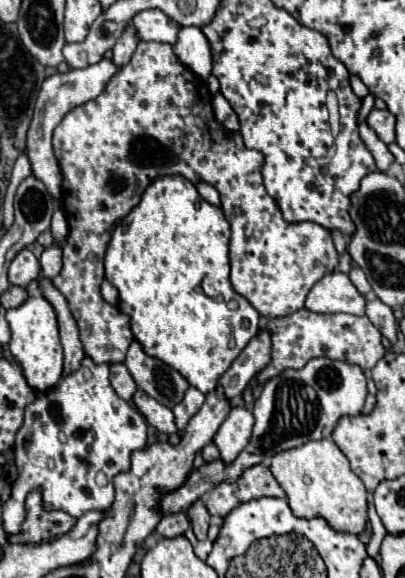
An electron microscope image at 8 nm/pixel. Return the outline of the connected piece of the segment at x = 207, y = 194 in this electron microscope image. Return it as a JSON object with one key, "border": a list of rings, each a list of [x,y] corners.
{"border":[[[200,181],[196,187],[198,187],[198,193],[202,195],[202,199],[206,199],[208,203],[212,203],[212,205],[216,205],[216,207],[220,205],[220,195],[218,195],[218,191],[216,191],[210,183]]]}

